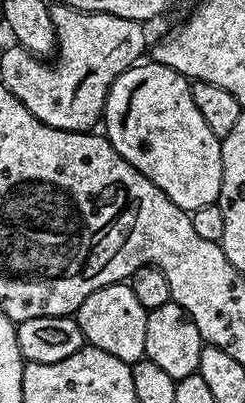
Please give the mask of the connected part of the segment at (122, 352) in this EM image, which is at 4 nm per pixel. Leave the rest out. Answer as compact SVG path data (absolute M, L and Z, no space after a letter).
M124 281L105 285L89 297L79 307L77 318L84 340L97 349L105 349L105 353L113 353L121 361L133 364L145 356L145 321L148 311L133 294L130 282Z

